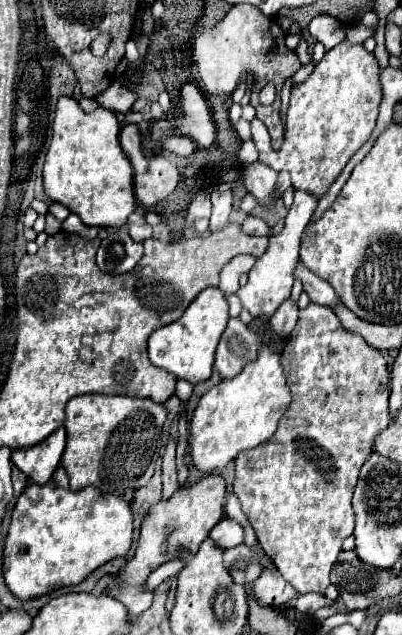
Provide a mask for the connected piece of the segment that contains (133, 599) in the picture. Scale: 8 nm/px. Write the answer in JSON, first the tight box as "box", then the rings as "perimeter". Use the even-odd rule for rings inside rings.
{"box":[107,473,227,617],"perimeter":[[[211,473],[211,475],[199,479],[197,483],[189,485],[189,487],[181,487],[181,489],[177,489],[177,491],[169,497],[169,501],[159,501],[159,503],[149,511],[149,515],[147,515],[145,521],[143,521],[141,537],[139,537],[139,543],[137,543],[137,553],[135,553],[135,557],[133,557],[133,559],[127,563],[127,567],[119,573],[119,577],[123,579],[123,585],[121,585],[119,589],[111,589],[111,591],[107,591],[107,595],[119,599],[119,601],[127,607],[127,611],[129,611],[131,617],[137,617],[137,615],[141,615],[143,611],[147,611],[147,609],[151,607],[151,601],[153,601],[151,591],[145,591],[145,589],[143,589],[143,583],[145,583],[147,575],[149,575],[155,567],[159,567],[161,563],[165,563],[167,555],[169,555],[169,559],[175,559],[179,547],[185,547],[185,549],[189,549],[191,553],[199,549],[199,545],[201,545],[201,543],[207,539],[207,535],[211,533],[211,527],[215,527],[215,523],[219,523],[219,519],[223,519],[225,493],[227,493],[227,481],[225,481],[221,475]],[[165,535],[167,535],[167,543],[169,543],[169,553],[167,553],[167,555],[161,551],[161,543],[165,541]]]}

